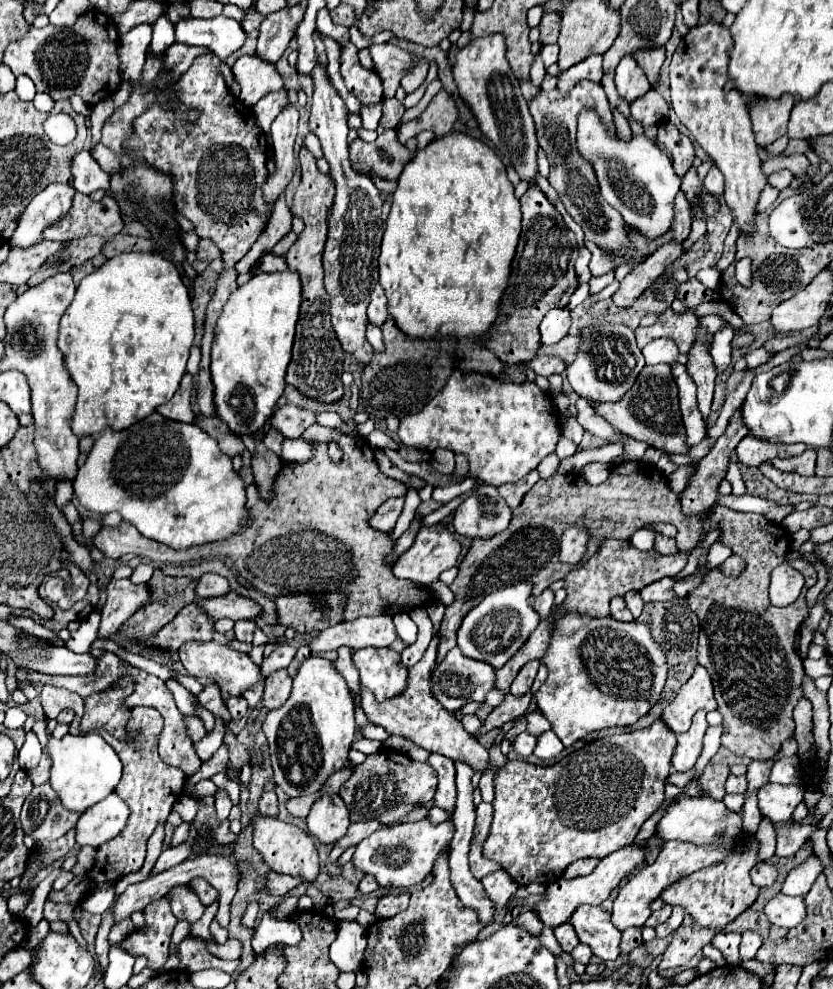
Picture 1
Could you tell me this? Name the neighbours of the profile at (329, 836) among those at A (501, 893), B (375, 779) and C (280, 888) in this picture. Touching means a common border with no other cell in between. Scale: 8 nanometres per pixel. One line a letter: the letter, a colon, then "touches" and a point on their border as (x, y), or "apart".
A: apart
B: touches (345, 806)
C: apart

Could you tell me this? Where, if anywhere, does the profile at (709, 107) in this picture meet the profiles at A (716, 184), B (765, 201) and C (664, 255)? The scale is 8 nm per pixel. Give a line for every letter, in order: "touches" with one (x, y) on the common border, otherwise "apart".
A: touches (722, 175)
B: touches (758, 198)
C: apart

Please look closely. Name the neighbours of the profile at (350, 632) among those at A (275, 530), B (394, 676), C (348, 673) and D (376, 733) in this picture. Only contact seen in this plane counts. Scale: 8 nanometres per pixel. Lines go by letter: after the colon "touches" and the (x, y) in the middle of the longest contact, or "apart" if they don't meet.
A: touches (363, 615)
B: touches (372, 646)
C: touches (345, 646)
D: apart

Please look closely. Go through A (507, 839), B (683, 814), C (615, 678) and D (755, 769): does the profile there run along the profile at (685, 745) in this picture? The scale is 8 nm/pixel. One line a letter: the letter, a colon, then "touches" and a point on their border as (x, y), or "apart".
A: touches (673, 753)
B: apart
C: apart
D: apart

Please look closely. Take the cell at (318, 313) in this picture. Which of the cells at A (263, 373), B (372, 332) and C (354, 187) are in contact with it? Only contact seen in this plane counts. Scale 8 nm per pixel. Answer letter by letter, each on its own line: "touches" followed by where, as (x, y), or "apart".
A: touches (296, 322)
B: apart
C: touches (327, 291)

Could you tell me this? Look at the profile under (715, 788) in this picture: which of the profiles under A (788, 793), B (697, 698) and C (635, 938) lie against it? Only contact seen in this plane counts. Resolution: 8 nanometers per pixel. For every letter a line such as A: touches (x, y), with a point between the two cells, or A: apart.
A: apart
B: apart
C: apart

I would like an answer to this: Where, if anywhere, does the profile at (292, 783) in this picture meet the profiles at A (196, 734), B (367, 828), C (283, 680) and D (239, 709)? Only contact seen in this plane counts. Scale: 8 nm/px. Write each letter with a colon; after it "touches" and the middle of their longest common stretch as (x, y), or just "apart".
A: apart
B: apart
C: touches (286, 700)
D: apart

